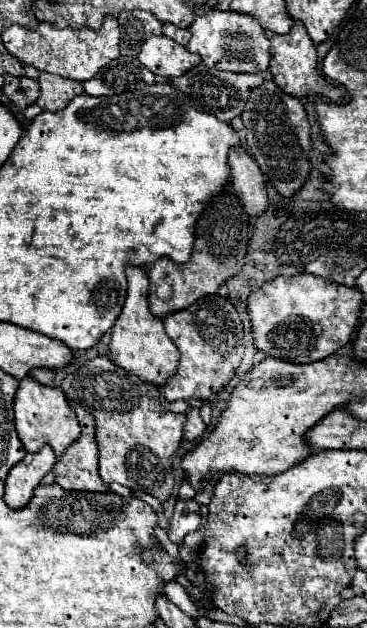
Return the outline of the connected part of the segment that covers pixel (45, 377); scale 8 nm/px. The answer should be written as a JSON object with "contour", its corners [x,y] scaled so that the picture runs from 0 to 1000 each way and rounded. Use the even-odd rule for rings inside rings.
{"contour":[[[98,586],[98,589],[87,589],[82,592],[87,596],[87,602],[98,602],[109,611],[147,611],[147,599],[153,599],[153,592],[147,589],[120,589],[120,586]]]}

